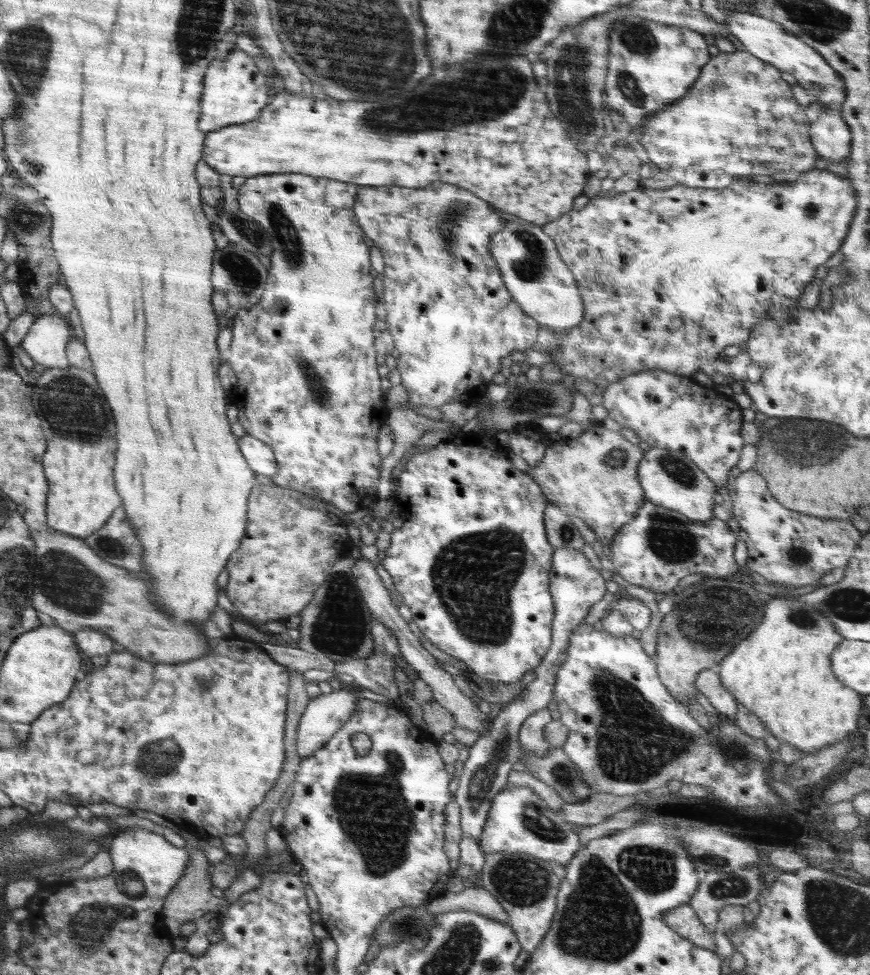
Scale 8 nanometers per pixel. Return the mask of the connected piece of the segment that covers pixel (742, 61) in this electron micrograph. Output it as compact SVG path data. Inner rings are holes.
M748 51L711 55L684 97L669 102L664 110L644 117L638 126L642 130L640 144L657 168L672 176L678 185L692 188L720 190L732 186L740 178L750 178L754 173L773 176L776 172L784 172L792 179L810 171L819 158L808 136L812 120L808 119L807 110L793 97L793 86L780 74L781 70Z

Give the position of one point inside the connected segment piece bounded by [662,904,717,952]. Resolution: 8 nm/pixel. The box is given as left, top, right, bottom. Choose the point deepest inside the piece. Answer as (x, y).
(682, 920)

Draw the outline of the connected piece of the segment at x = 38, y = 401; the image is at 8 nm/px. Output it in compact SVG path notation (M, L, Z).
M70 366L68 368L58 368L58 370L56 370L56 368L46 370L46 372L40 376L40 380L36 382L36 388L38 388L38 396L34 396L33 398L33 408L38 408L38 416L42 416L41 427L46 428L46 436L50 436L50 452L46 452L44 457L44 470L47 480L49 480L49 528L85 540L88 536L92 535L93 532L100 530L110 519L110 516L114 514L114 510L122 503L122 497L118 495L116 491L114 474L112 474L112 468L114 468L114 454L116 454L116 428L114 428L114 418L112 418L110 408L108 408L109 402L107 398L104 398L102 388L97 383L93 371L90 369L82 370L82 368Z

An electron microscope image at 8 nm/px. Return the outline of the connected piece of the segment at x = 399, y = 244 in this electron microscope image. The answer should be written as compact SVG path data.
M436 181L426 185L424 188L406 188L396 185L383 187L361 187L356 194L354 203L354 212L364 234L374 242L384 256L385 267L382 274L383 294L381 300L386 309L387 331L392 335L394 348L398 350L397 369L401 375L401 384L406 386L409 394L408 402L416 406L434 406L442 408L443 404L450 402L462 402L477 404L483 400L491 378L497 372L500 372L500 360L510 355L514 350L525 351L532 348L536 342L538 328L540 324L531 316L528 316L514 301L510 292L506 290L506 285L502 282L502 271L496 266L496 261L491 254L490 236L500 232L506 224L504 219L496 210L490 201L474 195L474 193L448 183Z

